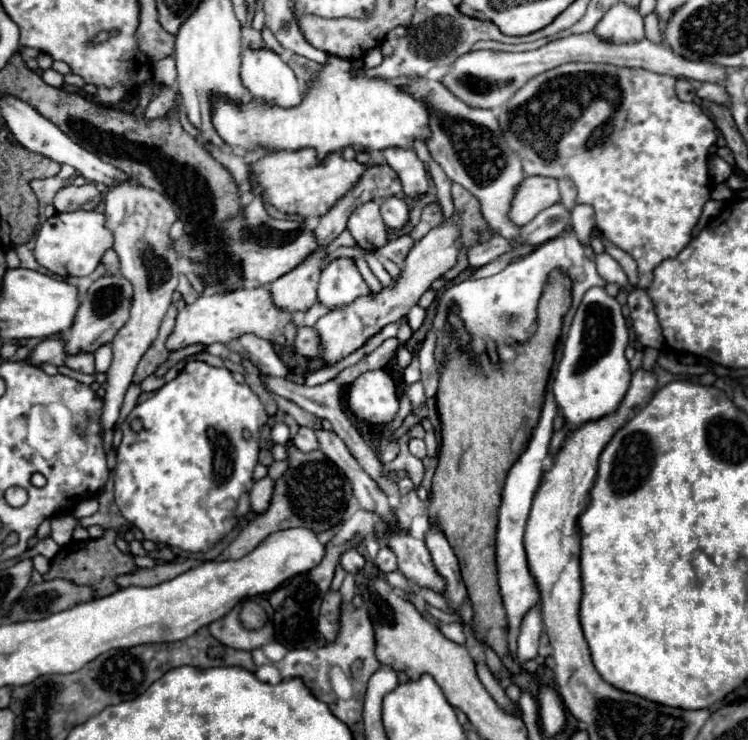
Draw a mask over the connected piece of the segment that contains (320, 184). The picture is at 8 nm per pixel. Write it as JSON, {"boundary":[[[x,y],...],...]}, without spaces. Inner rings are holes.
{"boundary":[[[298,149],[296,153],[274,153],[258,159],[250,165],[256,175],[250,175],[250,181],[260,183],[270,201],[282,213],[298,213],[300,217],[324,215],[344,193],[356,187],[356,181],[370,165],[362,165],[356,159],[344,159],[342,153],[330,153],[324,161],[316,161],[312,149]]]}

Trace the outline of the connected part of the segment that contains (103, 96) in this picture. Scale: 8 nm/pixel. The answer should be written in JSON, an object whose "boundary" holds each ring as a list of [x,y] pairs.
{"boundary":[[[122,85],[112,87],[112,89],[100,87],[100,89],[98,89],[98,93],[96,93],[96,99],[98,99],[98,103],[100,103],[100,105],[108,105],[108,107],[112,107],[112,105],[116,105],[116,103],[124,97],[124,93],[126,93],[126,89],[124,89]]]}

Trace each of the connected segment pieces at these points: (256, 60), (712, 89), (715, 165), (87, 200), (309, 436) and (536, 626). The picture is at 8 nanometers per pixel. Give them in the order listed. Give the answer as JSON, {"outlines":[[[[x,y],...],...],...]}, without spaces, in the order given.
{"outlines":[[[[246,47],[242,51],[242,75],[240,77],[242,77],[244,87],[254,95],[254,99],[268,101],[270,105],[280,105],[280,107],[286,107],[286,109],[296,107],[302,101],[300,85],[298,85],[294,71],[270,49],[252,51],[250,47]]],[[[702,83],[702,87],[696,91],[696,95],[702,101],[714,101],[714,103],[728,103],[728,93],[722,85],[716,83]]],[[[712,155],[712,157],[710,157],[708,169],[710,169],[710,177],[712,177],[716,183],[724,183],[724,181],[732,175],[732,167],[730,167],[724,159],[720,159],[718,155]]],[[[86,183],[82,187],[68,185],[60,189],[54,197],[56,211],[94,211],[102,201],[102,193],[96,189],[94,183]]],[[[300,427],[298,433],[292,437],[292,443],[304,453],[318,449],[318,439],[316,439],[316,435],[314,435],[314,431],[310,427]]],[[[534,605],[522,619],[520,637],[518,637],[518,661],[524,663],[538,655],[538,641],[542,633],[542,617],[540,605]]]]}

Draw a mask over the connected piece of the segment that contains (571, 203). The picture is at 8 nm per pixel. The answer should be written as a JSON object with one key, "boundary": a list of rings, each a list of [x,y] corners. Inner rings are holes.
{"boundary":[[[560,179],[558,183],[560,183],[560,203],[566,209],[574,209],[576,207],[576,187],[568,179]]]}

